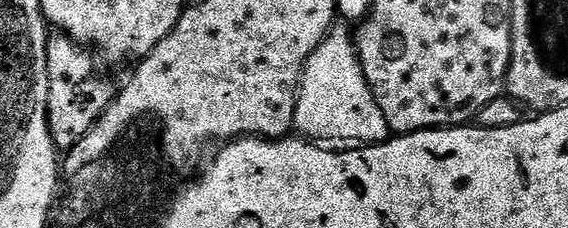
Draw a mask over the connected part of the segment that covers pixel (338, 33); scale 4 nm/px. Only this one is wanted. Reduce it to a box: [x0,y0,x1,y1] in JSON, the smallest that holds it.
[294,22,392,146]

